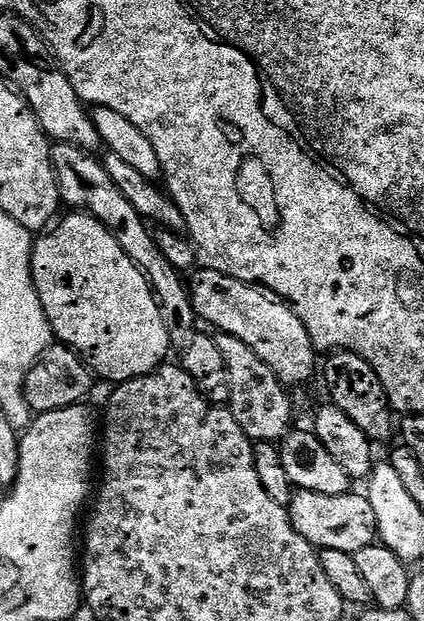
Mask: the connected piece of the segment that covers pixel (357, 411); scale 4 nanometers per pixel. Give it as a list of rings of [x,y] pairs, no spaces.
[[[334,350],[324,359],[325,386],[329,389],[328,401],[339,408],[374,443],[385,442],[395,434],[395,414],[389,405],[389,397],[379,380],[375,368],[350,350]]]

